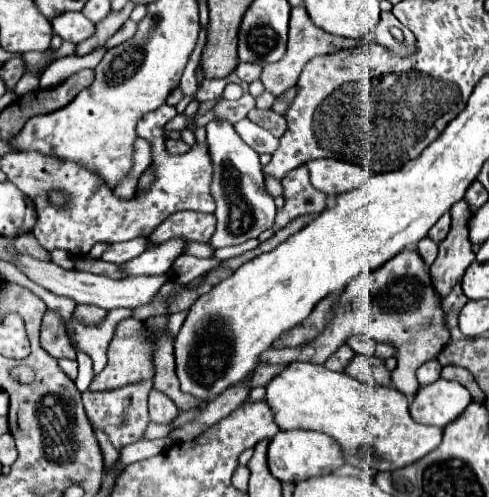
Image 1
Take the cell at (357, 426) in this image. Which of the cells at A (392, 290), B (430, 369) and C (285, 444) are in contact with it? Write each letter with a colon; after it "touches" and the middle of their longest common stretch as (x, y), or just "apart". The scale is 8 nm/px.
A: touches (305, 362)
B: apart
C: touches (317, 431)

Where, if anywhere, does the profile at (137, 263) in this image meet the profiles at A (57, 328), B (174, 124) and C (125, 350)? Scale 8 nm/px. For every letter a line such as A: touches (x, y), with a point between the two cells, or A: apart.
A: apart
B: apart
C: apart

